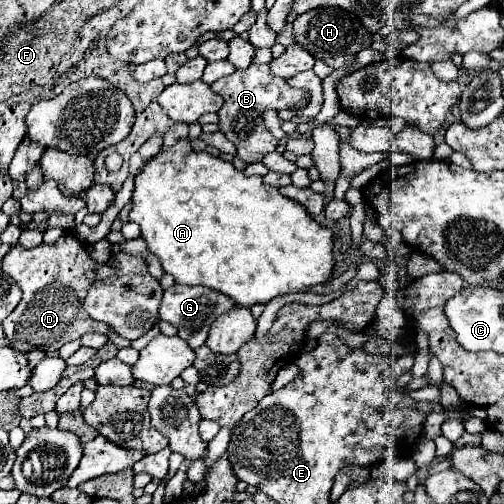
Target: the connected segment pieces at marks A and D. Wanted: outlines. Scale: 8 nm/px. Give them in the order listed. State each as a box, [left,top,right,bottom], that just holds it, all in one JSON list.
[[129,138,333,307],[3,233,117,353]]

